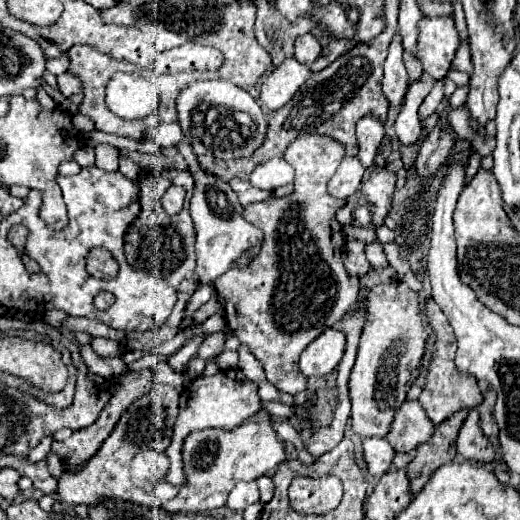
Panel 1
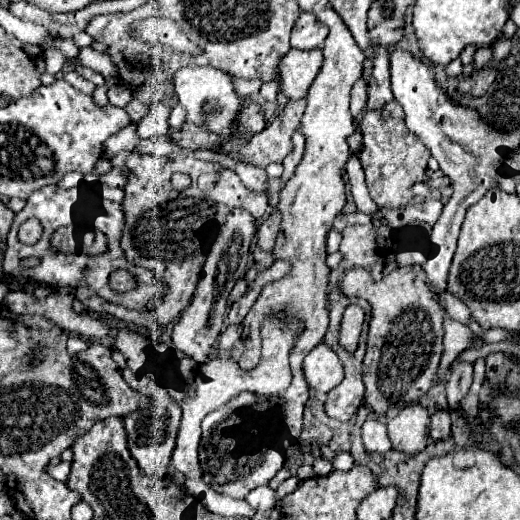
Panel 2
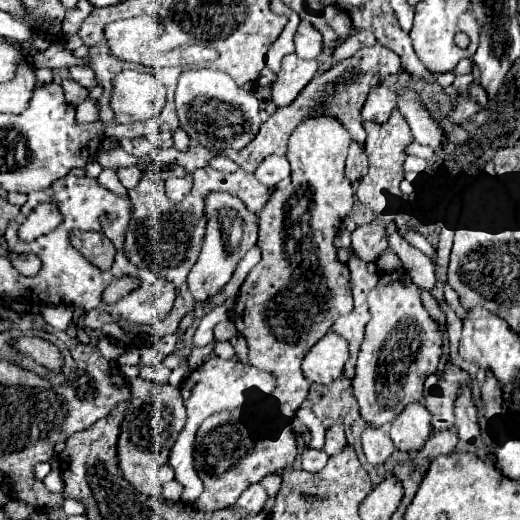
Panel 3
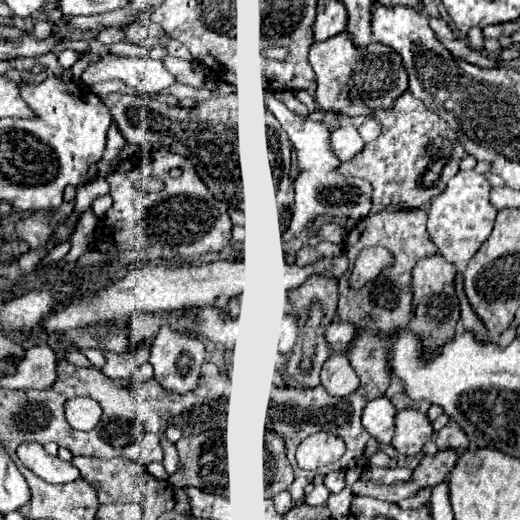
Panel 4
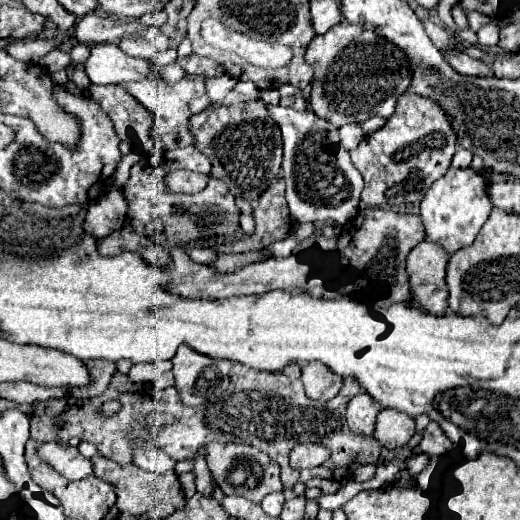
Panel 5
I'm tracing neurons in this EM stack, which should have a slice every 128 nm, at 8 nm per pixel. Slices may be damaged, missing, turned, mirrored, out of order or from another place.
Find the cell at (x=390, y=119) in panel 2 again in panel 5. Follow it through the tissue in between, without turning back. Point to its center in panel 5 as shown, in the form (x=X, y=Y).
(x=399, y=163)

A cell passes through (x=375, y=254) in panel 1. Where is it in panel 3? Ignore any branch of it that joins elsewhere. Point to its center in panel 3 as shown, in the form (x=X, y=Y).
(x=388, y=262)

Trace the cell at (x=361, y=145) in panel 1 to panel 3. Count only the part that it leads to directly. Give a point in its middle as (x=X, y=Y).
(x=378, y=108)

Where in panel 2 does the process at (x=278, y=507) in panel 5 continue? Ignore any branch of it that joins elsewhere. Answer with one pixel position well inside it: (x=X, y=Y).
(x=262, y=499)

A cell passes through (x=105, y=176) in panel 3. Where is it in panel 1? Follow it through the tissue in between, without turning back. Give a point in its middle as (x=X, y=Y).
(x=107, y=159)

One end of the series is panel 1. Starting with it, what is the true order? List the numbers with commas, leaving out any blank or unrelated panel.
1, 3, 2, 4, 5

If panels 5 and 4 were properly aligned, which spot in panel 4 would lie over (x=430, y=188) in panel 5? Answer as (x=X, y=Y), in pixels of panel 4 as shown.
(x=447, y=188)

